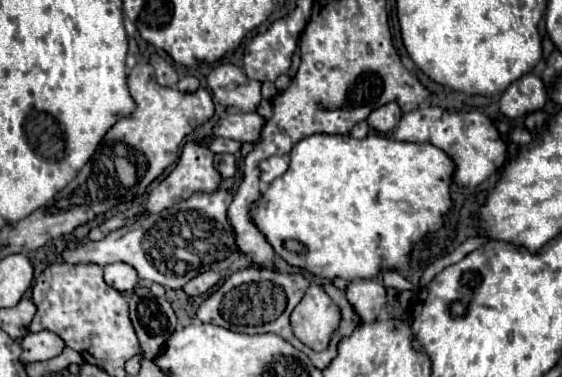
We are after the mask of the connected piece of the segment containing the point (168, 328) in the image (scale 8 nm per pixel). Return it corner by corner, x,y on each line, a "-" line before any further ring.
137,286
129,296
129,314
137,332
143,356
155,358
177,330
177,316
165,298
155,298
145,286

